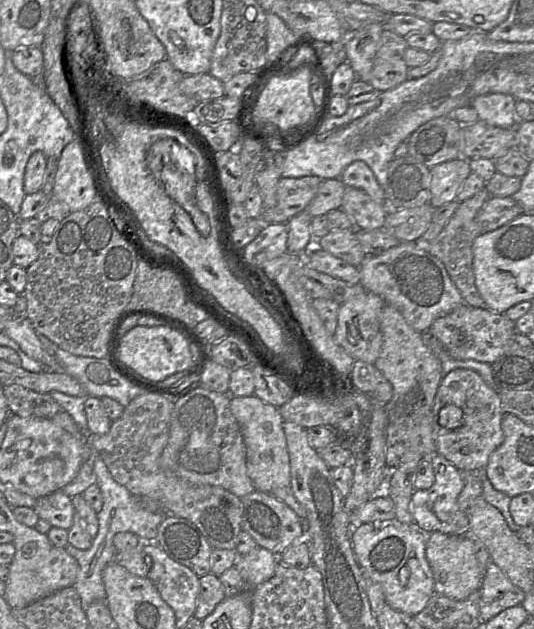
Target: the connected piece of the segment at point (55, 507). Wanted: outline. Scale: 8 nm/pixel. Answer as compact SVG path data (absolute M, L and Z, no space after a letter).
M62 490L40 497L33 509L40 519L50 523L52 527L69 530L72 526L75 514L72 498Z

